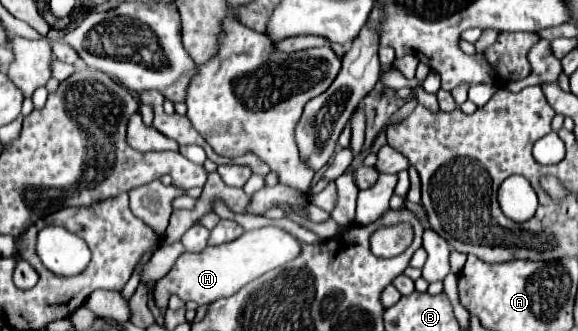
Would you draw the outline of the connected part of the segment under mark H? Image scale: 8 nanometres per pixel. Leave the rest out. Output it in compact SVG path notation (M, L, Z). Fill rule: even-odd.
M265 226L259 230L243 232L237 240L225 242L221 246L207 246L203 252L191 254L183 252L171 270L153 284L153 302L159 310L167 308L171 296L179 296L183 302L195 300L201 304L211 304L219 298L227 298L235 294L239 288L249 284L251 280L263 276L265 272L283 266L299 254L299 242L293 234L279 226Z

